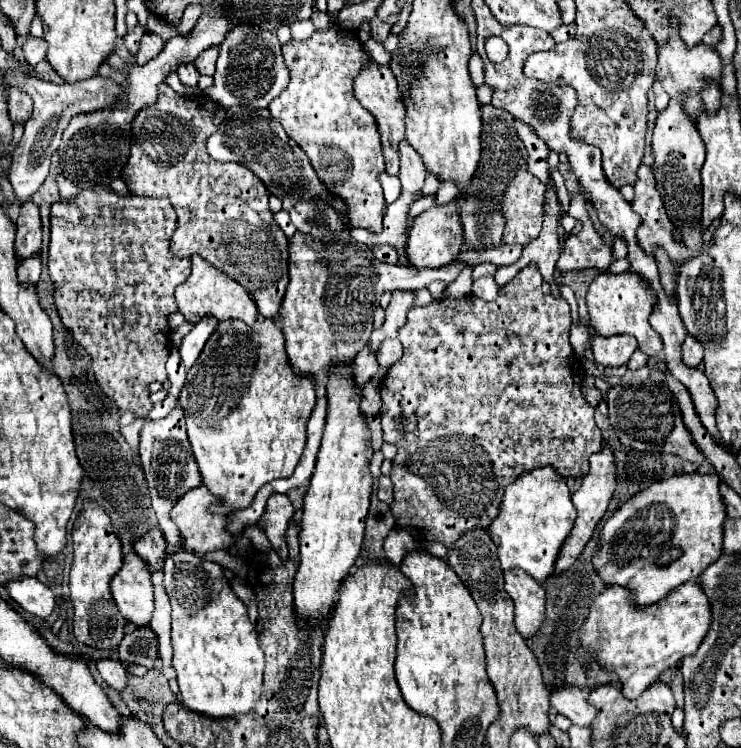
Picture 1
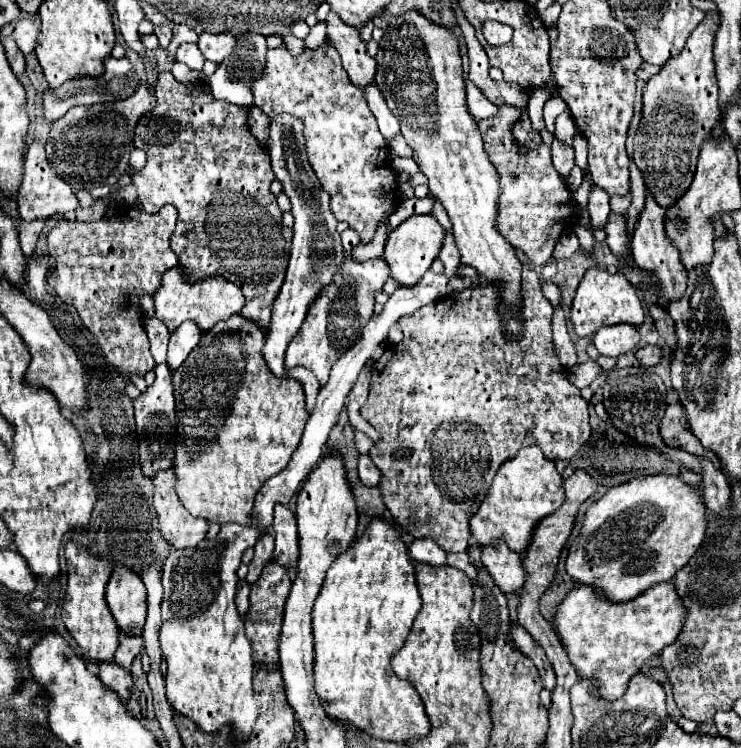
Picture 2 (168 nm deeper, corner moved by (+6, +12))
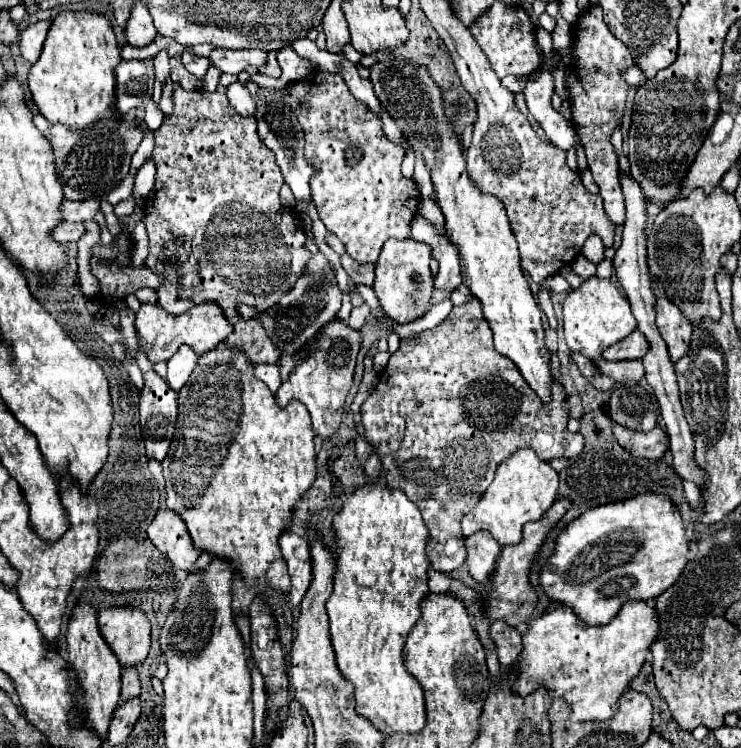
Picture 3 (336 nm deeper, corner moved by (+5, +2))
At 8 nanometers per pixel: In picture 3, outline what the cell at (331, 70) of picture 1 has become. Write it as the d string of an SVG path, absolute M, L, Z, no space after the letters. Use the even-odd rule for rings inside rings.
M312 70L306 78L298 80L298 84L306 88L282 88L278 94L282 96L282 102L294 110L302 130L304 130L304 142L306 142L306 160L314 168L314 178L310 180L310 188L314 194L314 206L320 214L320 220L328 228L328 232L336 234L344 244L348 254L364 264L364 262L376 262L378 254L382 250L382 244L388 238L408 238L410 236L410 222L418 210L420 192L414 180L406 180L400 174L400 164L404 158L404 150L396 144L392 144L384 132L380 118L374 118L362 102L358 102L342 82L342 76Z

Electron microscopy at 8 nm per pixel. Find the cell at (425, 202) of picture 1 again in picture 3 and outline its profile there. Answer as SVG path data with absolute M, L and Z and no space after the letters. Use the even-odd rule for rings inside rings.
M348 254L342 256L342 268L348 272L348 276L356 284L366 284L370 286L374 282L374 264L352 264L352 258Z

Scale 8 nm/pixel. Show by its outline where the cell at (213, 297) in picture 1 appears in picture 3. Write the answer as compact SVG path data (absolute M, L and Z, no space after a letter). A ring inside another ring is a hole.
M204 302L204 304L192 306L184 314L166 312L160 304L142 304L136 314L134 326L138 328L140 340L144 344L144 352L150 358L150 362L166 362L182 344L188 344L190 348L194 348L196 354L204 354L208 350L214 350L234 330L224 310L216 302Z

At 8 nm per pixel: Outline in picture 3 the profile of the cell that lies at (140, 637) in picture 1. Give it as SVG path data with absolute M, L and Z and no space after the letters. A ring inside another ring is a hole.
M128 666L128 668L124 668L124 672L122 672L122 698L120 698L120 700L126 700L126 698L138 696L138 694L140 694L138 672L136 672L134 666Z

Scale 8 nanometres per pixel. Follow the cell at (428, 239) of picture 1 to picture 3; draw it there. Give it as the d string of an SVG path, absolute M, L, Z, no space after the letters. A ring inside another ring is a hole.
M414 238L386 240L380 258L376 262L374 292L380 300L384 314L396 324L412 322L428 312L430 294L432 294L432 274L428 268L430 260L432 260L432 248L426 242L418 242Z

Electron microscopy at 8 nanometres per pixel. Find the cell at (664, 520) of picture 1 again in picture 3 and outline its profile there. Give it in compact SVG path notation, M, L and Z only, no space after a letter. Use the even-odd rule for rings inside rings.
M638 494L626 500L616 500L592 508L572 520L566 530L560 532L556 542L556 554L548 558L550 566L542 570L540 584L544 592L566 606L570 606L586 624L606 624L618 614L622 604L630 600L650 600L666 592L682 574L688 562L690 544L686 540L686 526L672 500L662 494Z

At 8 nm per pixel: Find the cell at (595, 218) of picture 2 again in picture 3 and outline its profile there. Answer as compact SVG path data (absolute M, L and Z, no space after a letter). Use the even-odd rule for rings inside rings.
M592 234L592 236L584 242L582 254L584 254L590 262L598 264L598 262L604 258L604 244L602 244L602 240L600 240L596 234Z

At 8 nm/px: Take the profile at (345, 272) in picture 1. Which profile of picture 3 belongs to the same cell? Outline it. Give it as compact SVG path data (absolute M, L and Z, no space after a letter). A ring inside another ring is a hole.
M332 318L306 344L306 348L302 350L306 356L294 364L288 380L284 380L276 392L276 396L278 396L276 402L280 406L286 406L292 398L296 398L308 408L308 412L312 416L312 426L322 440L330 438L340 424L342 406L344 406L346 394L352 386L352 374L354 374L360 342L362 342L360 330L350 328L344 320Z

